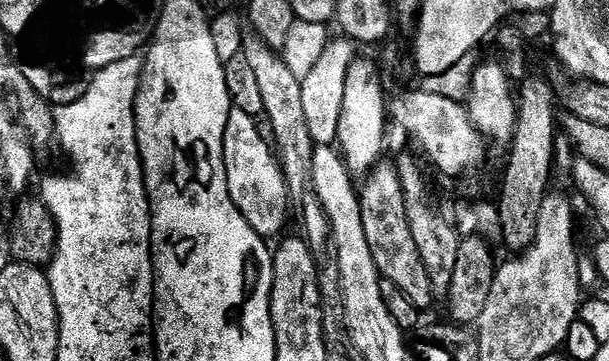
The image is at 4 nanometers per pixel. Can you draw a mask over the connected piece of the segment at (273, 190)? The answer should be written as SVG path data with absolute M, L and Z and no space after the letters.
M255 120L236 121L236 125L232 125L232 133L225 133L225 163L234 203L260 237L272 239L275 233L285 232L283 229L284 220L288 217L290 185L273 146L264 142L257 127Z

